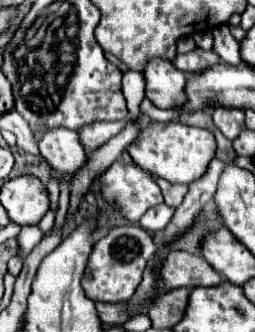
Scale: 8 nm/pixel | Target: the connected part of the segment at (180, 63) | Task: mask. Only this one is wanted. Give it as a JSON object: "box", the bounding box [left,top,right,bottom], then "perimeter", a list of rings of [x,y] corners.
{"box":[172,47,220,73],"perimeter":[[[196,47],[190,53],[176,55],[176,59],[172,63],[174,63],[174,67],[178,67],[184,73],[196,73],[196,71],[208,69],[210,65],[214,65],[218,61],[220,61],[220,57],[214,51],[202,51],[202,49]]]}

